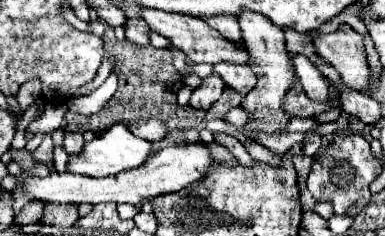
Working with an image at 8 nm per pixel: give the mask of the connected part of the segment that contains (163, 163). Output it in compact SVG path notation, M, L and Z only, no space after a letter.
M200 144L180 146L180 148L164 148L150 156L142 166L134 170L120 172L116 176L106 178L84 178L80 174L60 174L52 172L46 178L28 178L24 182L24 196L32 200L44 200L44 202L56 202L56 204L100 204L100 202L128 202L128 204L140 204L146 196L158 196L168 194L174 190L182 190L184 186L190 186L192 182L198 182L208 172L208 166L212 166L212 158L208 150Z

